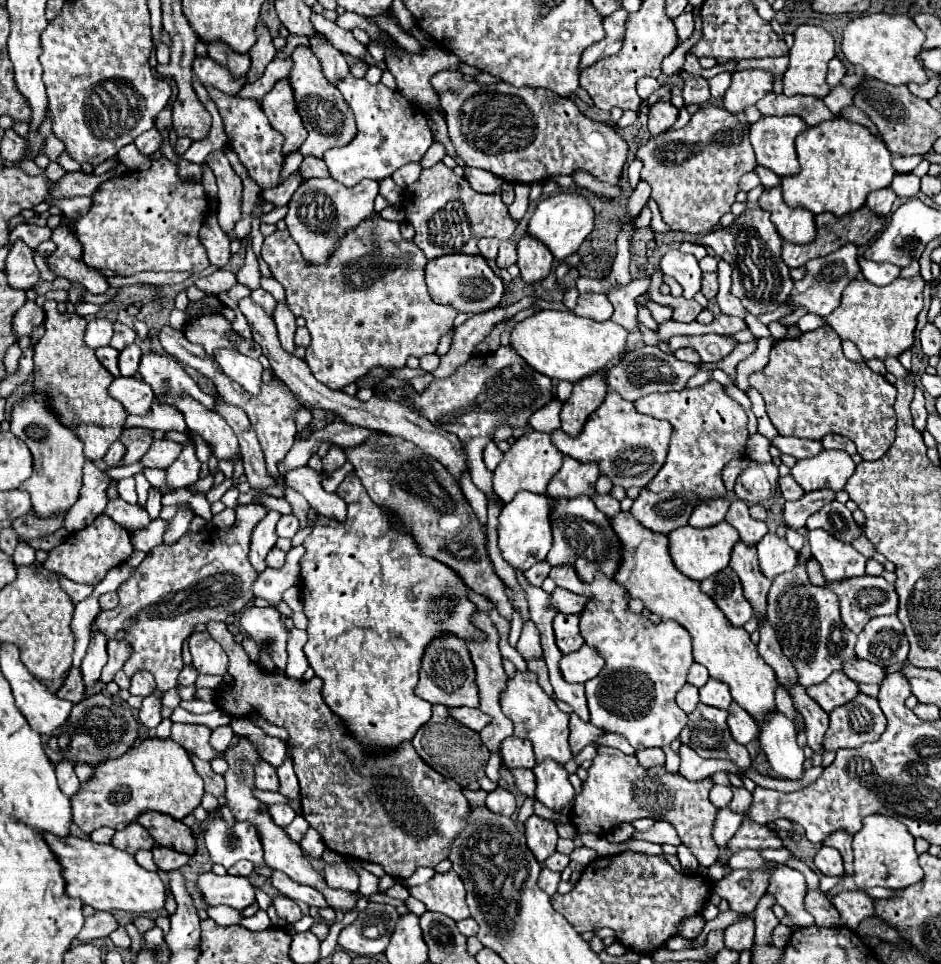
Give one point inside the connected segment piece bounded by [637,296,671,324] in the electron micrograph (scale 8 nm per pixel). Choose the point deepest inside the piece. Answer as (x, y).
(661, 314)

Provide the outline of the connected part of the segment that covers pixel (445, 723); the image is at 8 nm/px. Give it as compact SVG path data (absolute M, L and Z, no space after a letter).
M437 704L433 706L433 716L431 720L421 726L415 734L415 738L411 740L417 754L439 774L455 780L461 786L469 786L473 782L477 782L479 778L485 776L485 766L489 760L489 748L485 748L485 744L481 742L481 736L471 730L465 728L461 724L457 724L453 718L449 718L447 708Z

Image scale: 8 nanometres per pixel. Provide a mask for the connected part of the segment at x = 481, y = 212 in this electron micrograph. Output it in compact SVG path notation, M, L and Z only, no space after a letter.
M443 162L425 168L419 180L405 188L403 208L407 222L415 228L413 242L429 260L445 254L479 254L477 242L483 236L505 240L517 228L517 220L509 214L509 206L501 200L501 192L481 194L473 190L463 176L457 176Z

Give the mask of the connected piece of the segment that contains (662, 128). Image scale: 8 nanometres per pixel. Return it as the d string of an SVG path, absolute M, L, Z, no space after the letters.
M655 102L653 106L649 106L649 132L653 136L667 132L669 126L677 120L677 114L679 110L671 102Z

